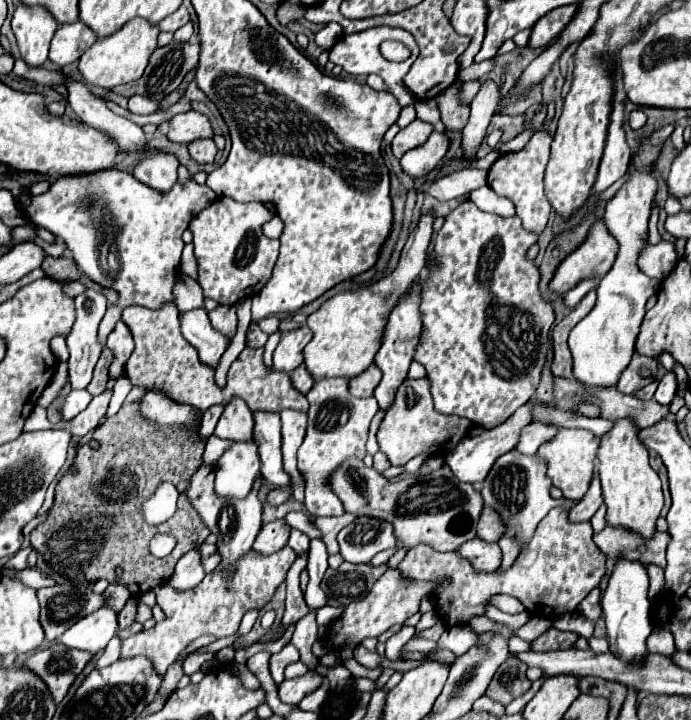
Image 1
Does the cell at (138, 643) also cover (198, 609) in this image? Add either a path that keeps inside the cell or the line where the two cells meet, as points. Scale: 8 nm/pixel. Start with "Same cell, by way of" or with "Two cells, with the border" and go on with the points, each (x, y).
Same cell, by way of (168, 625)

